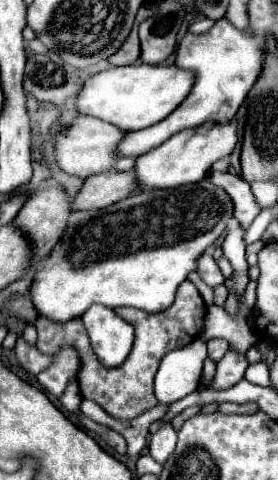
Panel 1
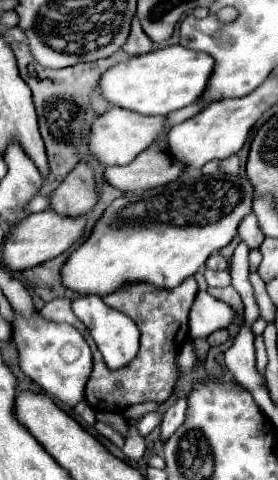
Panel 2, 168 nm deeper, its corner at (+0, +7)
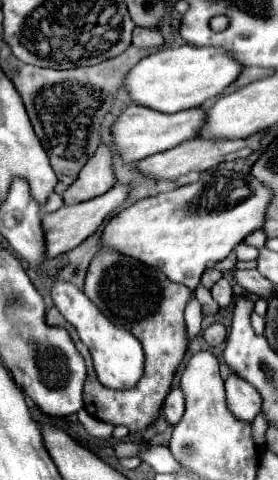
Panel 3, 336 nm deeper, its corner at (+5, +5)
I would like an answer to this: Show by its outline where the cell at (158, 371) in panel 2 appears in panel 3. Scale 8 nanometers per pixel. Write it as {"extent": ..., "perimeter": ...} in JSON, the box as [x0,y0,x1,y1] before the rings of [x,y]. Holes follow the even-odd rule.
{"extent":[46,250,192,432],"perimeter":[[[102,250],[88,268],[84,294],[116,324],[128,328],[144,348],[144,376],[138,380],[138,384],[130,390],[110,390],[102,386],[96,378],[90,352],[86,348],[80,348],[80,338],[76,334],[76,328],[70,326],[66,320],[62,320],[62,314],[56,306],[52,306],[46,312],[48,324],[64,326],[68,328],[78,352],[86,360],[88,378],[84,384],[84,406],[90,416],[112,422],[112,424],[124,424],[130,428],[130,432],[146,428],[150,422],[158,418],[158,412],[164,404],[166,394],[170,392],[172,378],[184,358],[186,352],[186,324],[184,324],[184,308],[192,298],[192,290],[182,284],[168,282],[164,274],[158,274],[158,270],[152,270],[150,266],[144,266],[142,262],[136,262],[132,258],[124,258],[112,250]]]}

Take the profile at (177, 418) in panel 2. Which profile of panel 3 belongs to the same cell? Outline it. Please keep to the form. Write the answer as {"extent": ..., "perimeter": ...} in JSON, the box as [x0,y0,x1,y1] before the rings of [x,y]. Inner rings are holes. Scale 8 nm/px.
{"extent":[164,388,184,426],"perimeter":[[[180,388],[172,390],[168,396],[166,396],[166,402],[164,402],[164,416],[166,416],[166,422],[170,426],[176,426],[180,422],[184,414],[184,396],[180,394]]]}

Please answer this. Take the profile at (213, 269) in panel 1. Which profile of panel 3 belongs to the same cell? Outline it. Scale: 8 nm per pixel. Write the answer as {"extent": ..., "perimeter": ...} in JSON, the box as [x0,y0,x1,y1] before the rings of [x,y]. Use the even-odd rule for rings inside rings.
{"extent":[210,278,234,310],"perimeter":[[[220,278],[220,280],[210,288],[210,292],[212,292],[212,298],[220,304],[222,310],[226,310],[226,308],[232,306],[234,294],[232,294],[232,286],[230,286],[230,282],[228,282],[226,278]]]}

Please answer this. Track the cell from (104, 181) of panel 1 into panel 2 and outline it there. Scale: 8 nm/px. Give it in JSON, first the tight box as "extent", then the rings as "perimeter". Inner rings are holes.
{"extent":[105,140,185,192],"perimeter":[[[167,140],[153,144],[141,152],[127,166],[109,166],[105,170],[107,182],[123,192],[155,188],[177,180],[185,172],[185,166],[169,156]]]}

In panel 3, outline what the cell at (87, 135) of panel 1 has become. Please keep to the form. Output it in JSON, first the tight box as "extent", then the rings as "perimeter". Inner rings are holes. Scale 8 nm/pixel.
{"extent":[112,104,206,162],"perimeter":[[[130,104],[112,124],[112,140],[124,162],[138,162],[140,158],[170,150],[172,146],[184,140],[196,138],[200,126],[204,124],[204,114],[206,114],[204,108],[190,108],[190,110],[176,112],[176,114],[160,114],[156,110]]]}

